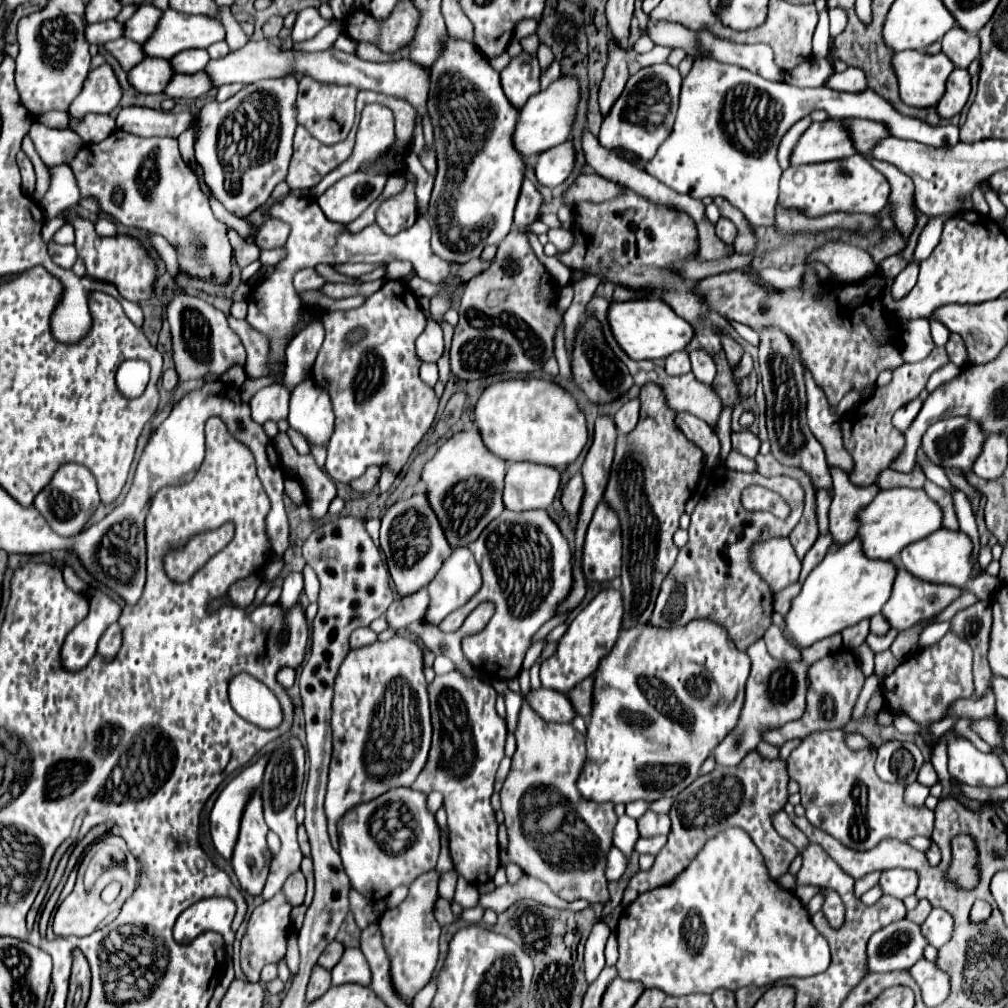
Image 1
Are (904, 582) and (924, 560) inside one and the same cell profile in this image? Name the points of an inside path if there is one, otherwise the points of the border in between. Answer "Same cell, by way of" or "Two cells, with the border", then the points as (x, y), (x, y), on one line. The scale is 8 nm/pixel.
Two cells, with the border (898, 562), (917, 579), (922, 579), (929, 583), (952, 585), (962, 590)

